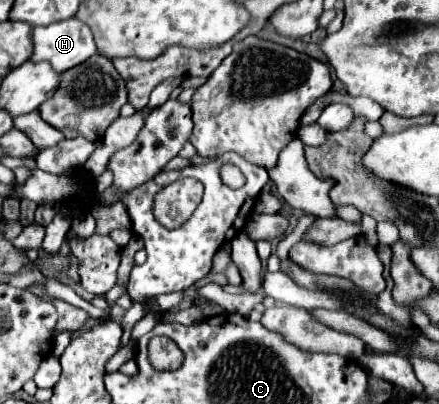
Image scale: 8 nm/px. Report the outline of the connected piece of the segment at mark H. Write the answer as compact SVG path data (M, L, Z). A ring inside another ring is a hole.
M71 17L65 21L57 21L47 27L33 27L33 61L49 61L57 73L63 73L97 53L97 45L93 33L85 23Z

